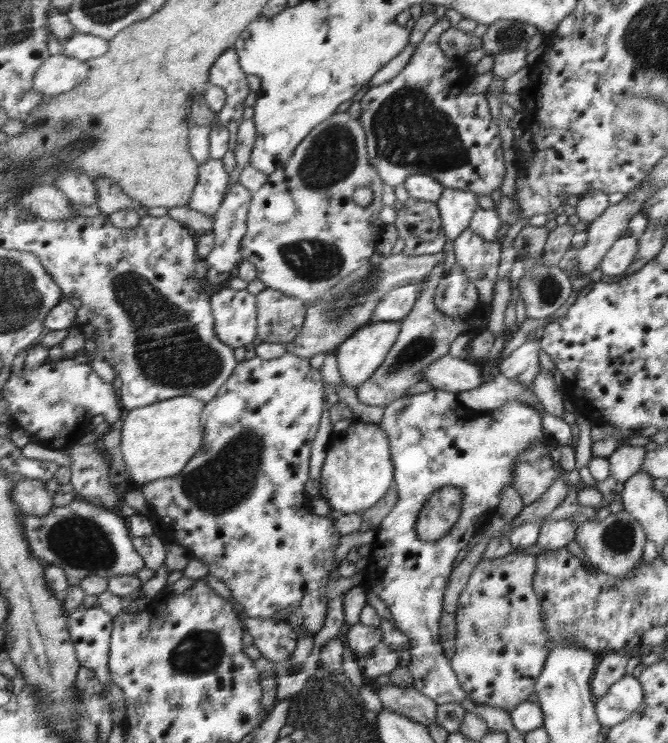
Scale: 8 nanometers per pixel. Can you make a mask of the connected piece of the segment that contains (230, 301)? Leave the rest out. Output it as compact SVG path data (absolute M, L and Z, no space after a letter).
M221 288L212 294L213 324L220 341L232 348L242 348L254 340L257 298L246 289Z

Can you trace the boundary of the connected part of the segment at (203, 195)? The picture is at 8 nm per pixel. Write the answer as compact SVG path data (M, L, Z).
M208 158L204 164L199 164L199 182L188 208L212 218L224 202L227 184L228 173L222 159Z

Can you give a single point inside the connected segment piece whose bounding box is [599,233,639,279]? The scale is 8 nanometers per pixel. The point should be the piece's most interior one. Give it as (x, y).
(620, 256)

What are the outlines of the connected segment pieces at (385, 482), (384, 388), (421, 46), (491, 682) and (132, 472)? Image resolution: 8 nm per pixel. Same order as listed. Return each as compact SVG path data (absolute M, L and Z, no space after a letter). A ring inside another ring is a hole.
M352 423L339 434L334 434L328 449L326 461L322 466L320 478L322 499L326 500L331 509L337 513L361 513L375 507L384 499L394 485L394 462L391 460L391 442L387 433L379 424Z
M436 264L430 274L423 279L420 296L412 307L411 314L407 318L402 319L402 330L396 339L394 346L388 351L387 358L384 359L382 366L375 371L375 374L356 388L357 399L367 405L376 405L387 407L395 400L406 396L406 391L414 384L424 381L424 370L436 360L444 358L450 350L452 344L458 335L464 333L468 328L484 328L486 322L491 316L492 305L486 305L486 311L480 319L472 321L472 323L454 322L453 317L440 312L435 304L434 295L438 290L439 283L443 280L444 264Z
M446 22L430 28L430 32L417 44L414 54L400 74L381 86L370 87L364 94L360 101L360 120L364 120L364 128L368 128L368 156L372 156L372 164L380 168L384 183L392 186L406 182L408 176L430 174L445 188L490 196L496 188L500 188L506 176L498 124L494 124L490 118L485 94L464 94L464 86L471 82L474 75L472 65L466 58L448 60L447 56L444 56L438 40L445 31ZM466 63L468 72L462 74Z
M513 552L495 560L480 562L464 590L460 593L456 609L455 653L450 659L460 687L467 692L467 698L475 704L500 706L510 712L519 707L532 692L546 666L550 648L546 648L546 624L540 610L540 600L534 594L532 578L536 569L536 555Z
M176 396L168 400L163 400L160 403L132 409L124 413L120 420L122 428L122 443L120 446L122 447L125 466L134 484L145 485L159 478L179 475L183 471L184 466L189 464L192 456L196 454L202 445L204 429L200 425L200 422L198 422L198 418L200 418L200 410L202 410L202 406L204 405L204 401L198 400L193 396Z

